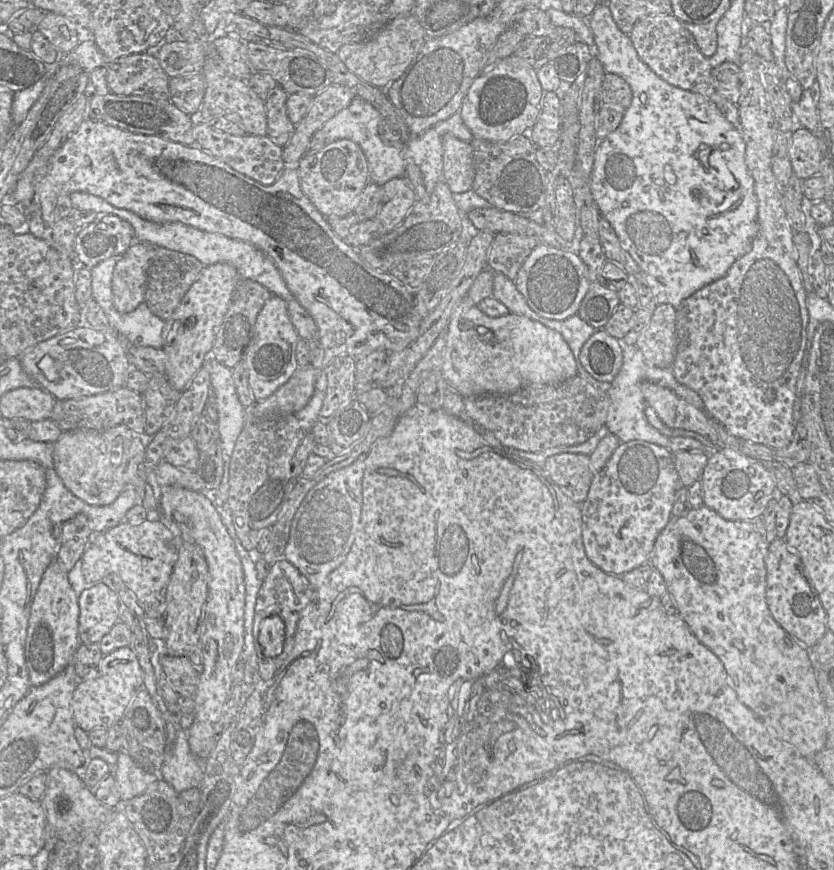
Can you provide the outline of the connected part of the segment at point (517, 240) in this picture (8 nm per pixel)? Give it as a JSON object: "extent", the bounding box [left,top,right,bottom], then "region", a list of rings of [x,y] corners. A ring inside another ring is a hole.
{"extent":[487,233,540,280],"region":[[[497,233],[489,249],[487,268],[515,280],[525,259],[538,244],[540,241],[536,238],[514,233]]]}

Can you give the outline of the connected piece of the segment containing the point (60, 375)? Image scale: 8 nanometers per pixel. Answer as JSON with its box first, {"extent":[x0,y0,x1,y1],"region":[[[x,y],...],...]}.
{"extent":[19,324,132,400],"region":[[[82,324],[37,343],[19,358],[24,371],[56,400],[76,399],[125,385],[132,366],[124,339]]]}

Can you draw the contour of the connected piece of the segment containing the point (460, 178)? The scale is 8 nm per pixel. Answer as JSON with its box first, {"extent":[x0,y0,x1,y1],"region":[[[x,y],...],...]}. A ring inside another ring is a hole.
{"extent":[442,133,474,193],"region":[[[446,133],[442,137],[442,147],[442,180],[447,183],[452,193],[463,193],[472,189],[474,166],[471,142]]]}

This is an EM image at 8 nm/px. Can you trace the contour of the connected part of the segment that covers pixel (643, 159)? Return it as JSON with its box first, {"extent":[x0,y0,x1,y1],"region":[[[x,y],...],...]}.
{"extent":[546,3,758,309],"region":[[[600,3],[588,19],[553,8],[548,8],[546,12],[555,27],[571,28],[575,31],[578,41],[586,43],[594,49],[594,56],[602,63],[606,73],[614,73],[622,77],[631,87],[632,102],[625,110],[620,125],[604,139],[600,140],[595,150],[589,186],[602,217],[611,224],[621,246],[629,252],[639,266],[656,303],[658,305],[670,304],[678,309],[687,298],[721,277],[731,263],[747,251],[758,232],[758,202],[754,191],[753,179],[745,162],[746,145],[742,133],[738,126],[731,124],[721,115],[709,98],[675,87],[657,76],[639,58],[629,34],[623,33],[618,28],[606,3]]]}

